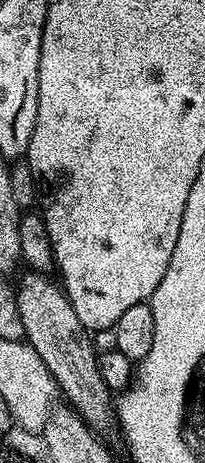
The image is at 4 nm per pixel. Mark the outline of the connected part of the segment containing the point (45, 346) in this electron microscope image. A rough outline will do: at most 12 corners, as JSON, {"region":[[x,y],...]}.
{"region":[[51,276],[16,285],[24,340],[89,429],[114,421],[98,350]]}

